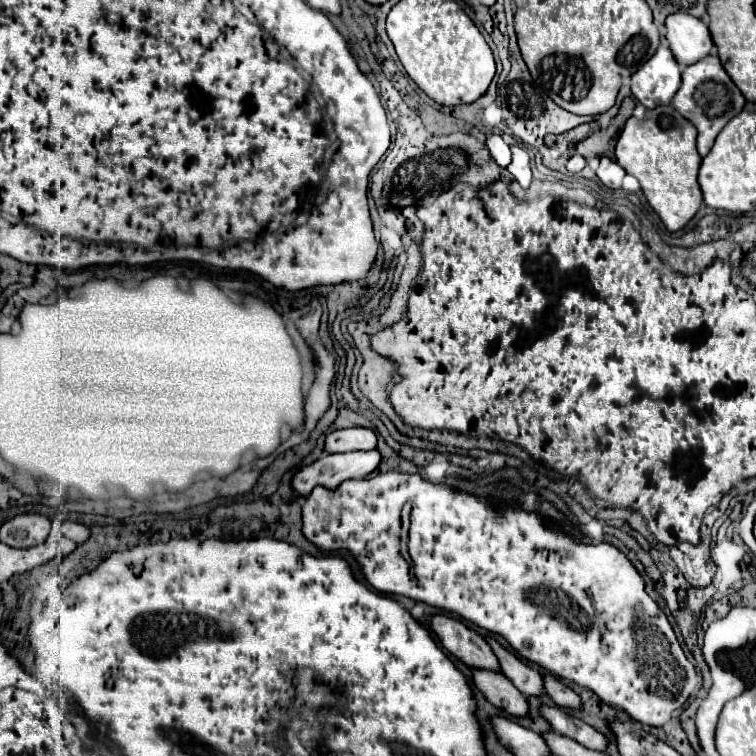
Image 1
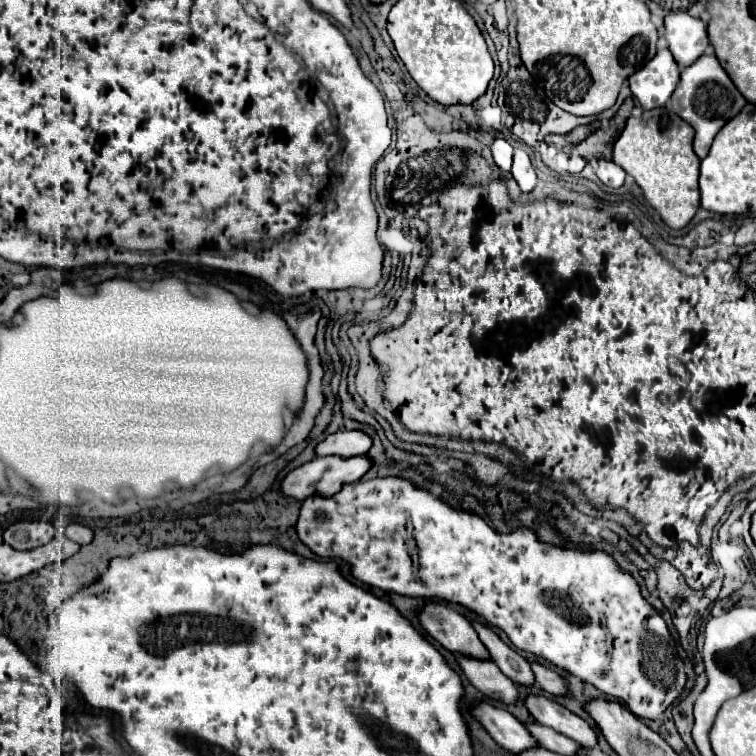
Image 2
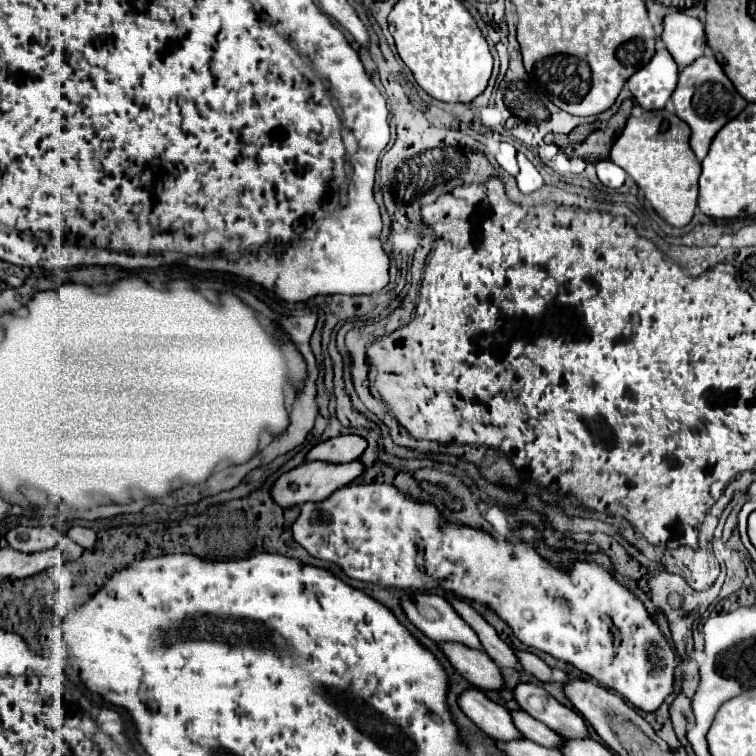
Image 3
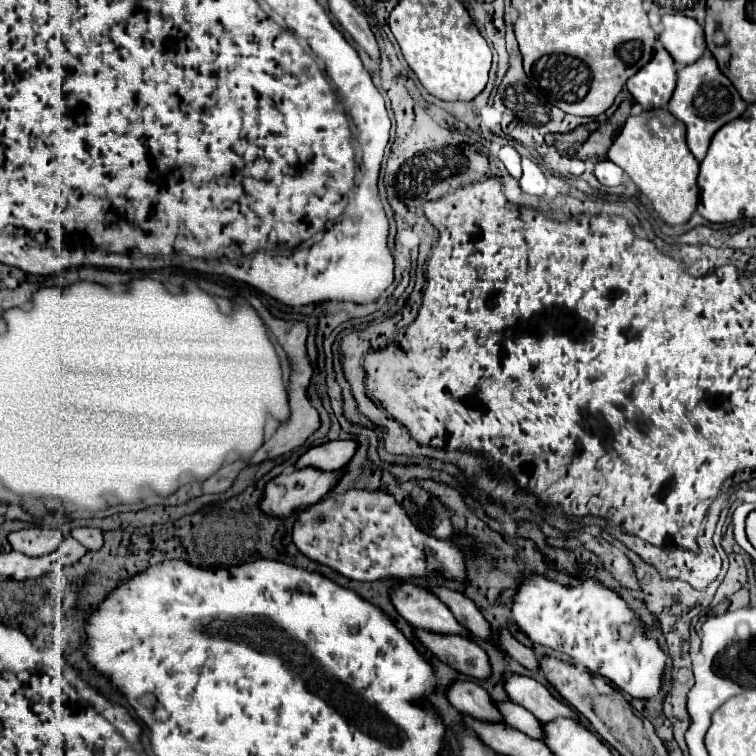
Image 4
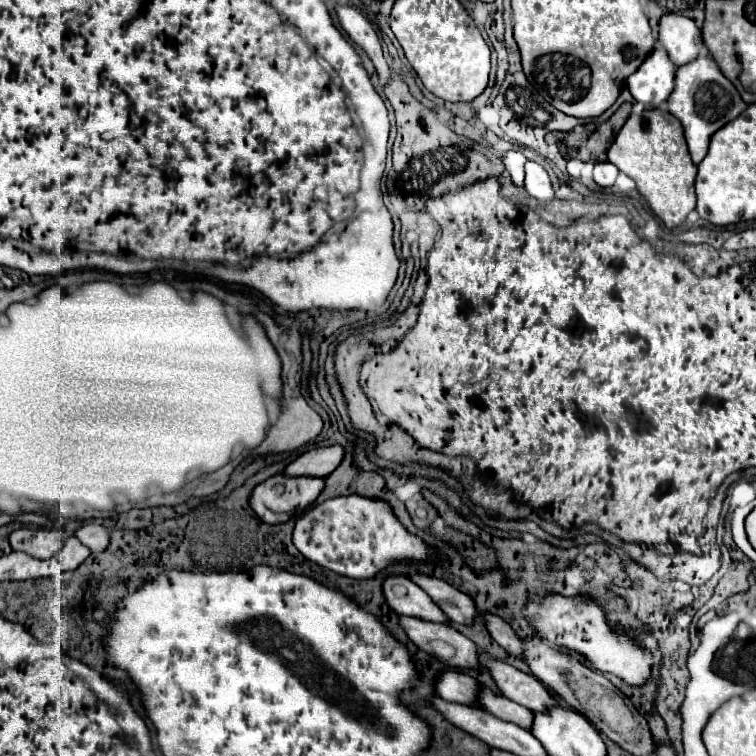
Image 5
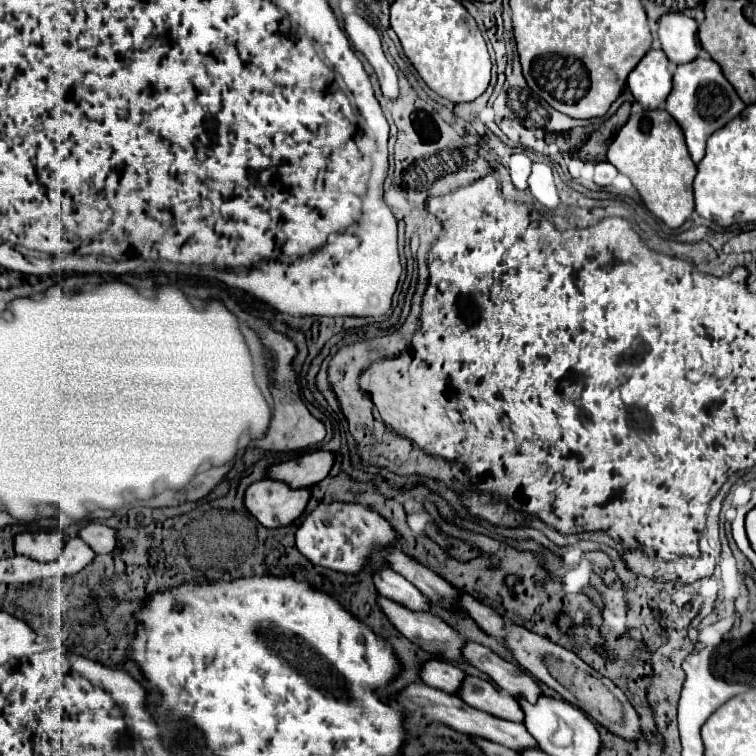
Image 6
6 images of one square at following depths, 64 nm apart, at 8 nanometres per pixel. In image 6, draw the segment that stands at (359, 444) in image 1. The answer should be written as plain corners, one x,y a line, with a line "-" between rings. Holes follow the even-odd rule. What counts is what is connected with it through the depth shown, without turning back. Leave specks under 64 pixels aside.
328,450
306,452
294,460
272,464
266,472
266,478
286,482
292,488
310,488
328,476
332,462
334,456

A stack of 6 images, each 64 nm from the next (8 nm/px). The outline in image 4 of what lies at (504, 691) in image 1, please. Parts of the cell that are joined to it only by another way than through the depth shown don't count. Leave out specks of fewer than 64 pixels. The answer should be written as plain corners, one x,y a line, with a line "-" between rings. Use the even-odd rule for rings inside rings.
414,630
416,640
428,648
438,660
446,662
450,668
470,676
470,678
488,678
490,660
488,654
466,636
438,636
428,630

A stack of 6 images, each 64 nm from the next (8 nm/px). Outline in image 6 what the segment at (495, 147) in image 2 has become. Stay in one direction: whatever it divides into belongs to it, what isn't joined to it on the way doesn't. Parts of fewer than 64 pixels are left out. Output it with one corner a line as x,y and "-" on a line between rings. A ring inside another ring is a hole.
518,152
510,158
508,162
508,170
510,170
510,176
512,176
512,184
518,188
518,190
528,190
528,176
530,176
530,170
532,170
532,160
524,154
524,152

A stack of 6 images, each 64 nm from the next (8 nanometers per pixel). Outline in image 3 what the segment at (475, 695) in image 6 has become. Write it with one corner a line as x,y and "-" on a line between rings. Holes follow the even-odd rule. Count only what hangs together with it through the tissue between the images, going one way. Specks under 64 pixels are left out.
510,710
510,712
512,712
512,722
522,732
522,736
526,736
528,740
538,742
542,746
548,746
548,748
560,748
562,738
554,730
550,730
546,724
536,722
536,718
532,718
524,710

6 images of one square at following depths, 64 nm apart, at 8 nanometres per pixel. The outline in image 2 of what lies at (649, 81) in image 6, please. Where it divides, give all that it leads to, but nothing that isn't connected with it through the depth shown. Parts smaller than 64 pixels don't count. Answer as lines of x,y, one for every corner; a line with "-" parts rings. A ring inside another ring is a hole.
660,48
644,68
628,78
630,90
644,110
662,108
670,100
678,80
680,68
668,48

